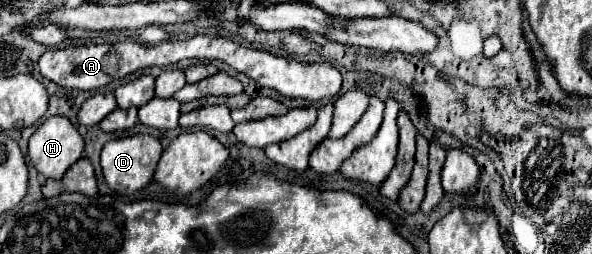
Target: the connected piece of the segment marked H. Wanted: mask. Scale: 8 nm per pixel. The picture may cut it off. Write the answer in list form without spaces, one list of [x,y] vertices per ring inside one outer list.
[[[65,116],[47,118],[29,138],[29,158],[39,174],[59,180],[83,156],[85,142]]]

